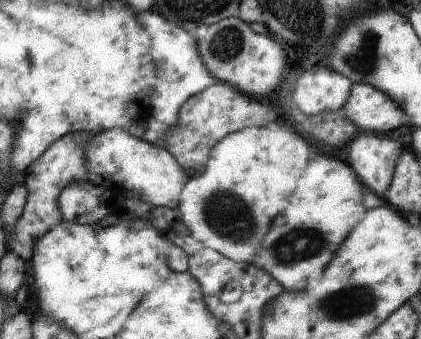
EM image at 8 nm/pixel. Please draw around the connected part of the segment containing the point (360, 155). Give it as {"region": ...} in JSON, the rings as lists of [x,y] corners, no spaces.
{"region":[[[363,131],[352,141],[347,163],[366,189],[385,198],[400,158],[401,145],[397,141]]]}

